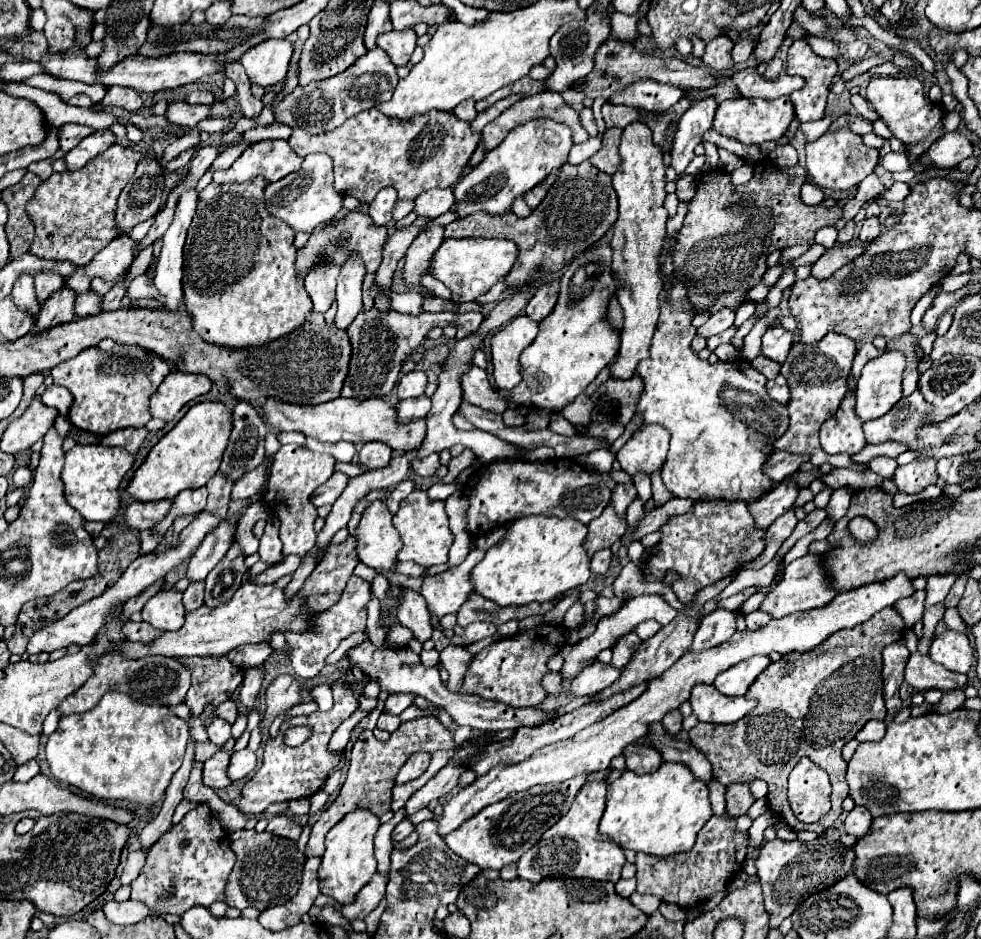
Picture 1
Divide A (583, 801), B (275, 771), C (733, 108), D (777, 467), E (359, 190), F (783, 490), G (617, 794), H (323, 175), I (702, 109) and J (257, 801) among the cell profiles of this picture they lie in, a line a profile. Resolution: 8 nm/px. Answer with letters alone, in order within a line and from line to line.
A
B J
C
D
E
F
G
H
I

